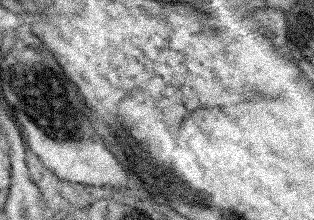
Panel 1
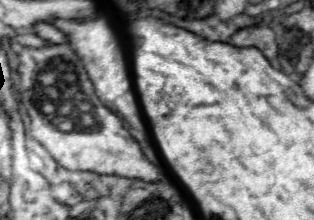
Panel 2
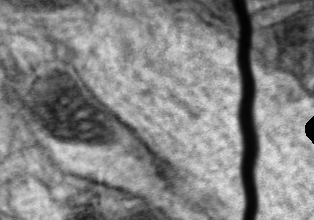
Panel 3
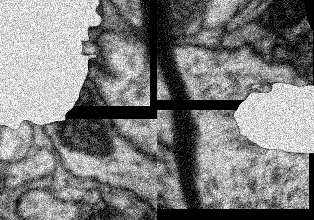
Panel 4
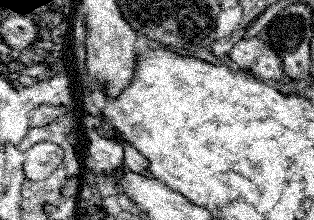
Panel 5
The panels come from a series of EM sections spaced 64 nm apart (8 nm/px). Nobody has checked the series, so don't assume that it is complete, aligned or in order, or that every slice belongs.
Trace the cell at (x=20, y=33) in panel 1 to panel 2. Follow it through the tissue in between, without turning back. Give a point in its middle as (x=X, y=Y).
(x=45, y=31)

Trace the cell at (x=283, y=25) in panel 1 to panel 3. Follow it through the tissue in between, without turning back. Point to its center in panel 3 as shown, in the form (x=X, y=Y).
(x=262, y=39)

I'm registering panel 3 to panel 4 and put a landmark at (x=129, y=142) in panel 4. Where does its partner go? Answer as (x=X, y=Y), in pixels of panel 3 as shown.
(x=139, y=135)

